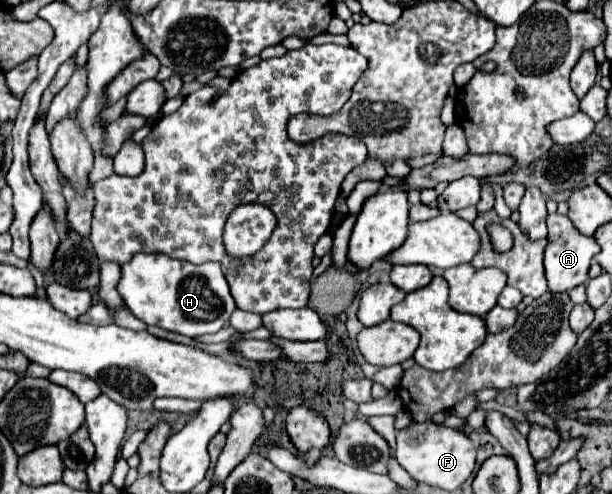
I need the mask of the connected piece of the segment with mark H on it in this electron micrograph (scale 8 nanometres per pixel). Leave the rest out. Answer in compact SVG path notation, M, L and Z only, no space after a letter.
M139 253L121 269L123 275L117 285L119 295L123 297L127 309L147 325L199 337L205 333L217 333L237 309L229 293L229 285L221 273L221 265L215 261L193 265L159 253Z

